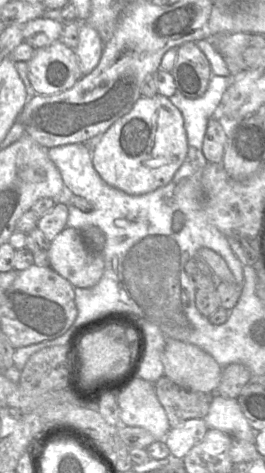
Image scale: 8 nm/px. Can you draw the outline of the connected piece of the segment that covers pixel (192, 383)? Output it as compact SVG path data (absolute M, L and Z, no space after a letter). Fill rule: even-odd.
M168 340L162 354L164 376L193 392L214 394L221 381L223 367L196 345Z

